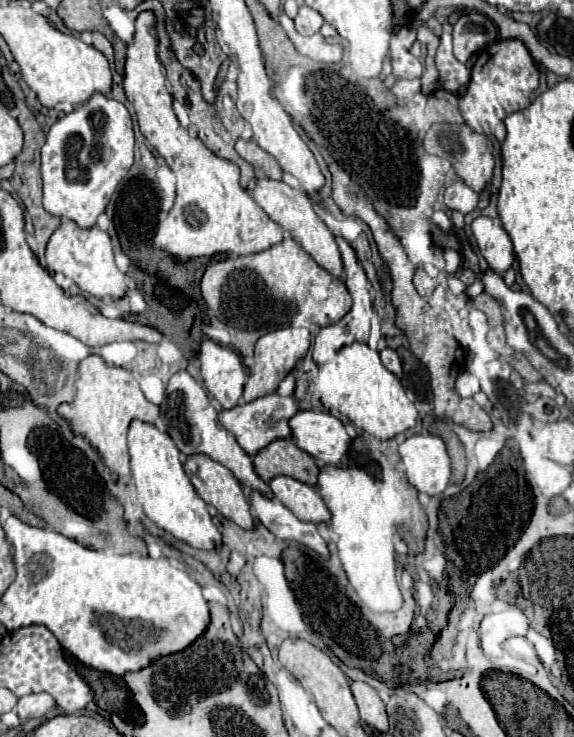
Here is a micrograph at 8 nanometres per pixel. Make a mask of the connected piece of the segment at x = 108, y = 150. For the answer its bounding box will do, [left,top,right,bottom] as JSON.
[41,93,133,229]

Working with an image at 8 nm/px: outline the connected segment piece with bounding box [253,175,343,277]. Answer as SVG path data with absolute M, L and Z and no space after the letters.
M265 175L257 177L257 183L253 187L253 199L255 203L275 221L279 223L323 269L327 269L329 273L333 273L335 277L339 277L343 273L343 263L341 263L341 255L335 243L333 233L329 231L329 227L321 221L321 217L315 213L315 207L311 203L311 199L299 191L289 187L285 181L275 181L269 179Z

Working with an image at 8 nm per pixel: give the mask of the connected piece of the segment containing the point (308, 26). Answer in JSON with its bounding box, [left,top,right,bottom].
[295,5,323,35]

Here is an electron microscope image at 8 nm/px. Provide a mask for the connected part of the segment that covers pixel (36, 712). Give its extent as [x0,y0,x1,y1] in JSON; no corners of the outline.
[17,693,55,721]

